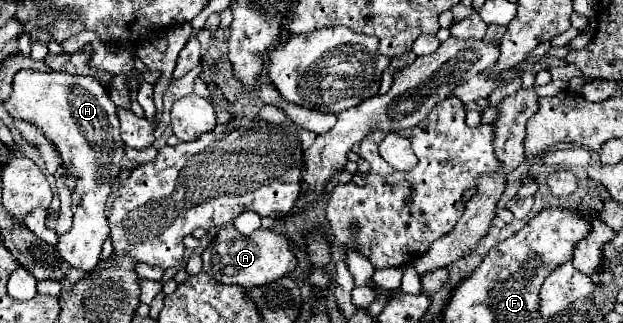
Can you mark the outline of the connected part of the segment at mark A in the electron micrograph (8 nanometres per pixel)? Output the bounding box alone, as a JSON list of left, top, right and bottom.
[202,226,296,288]

